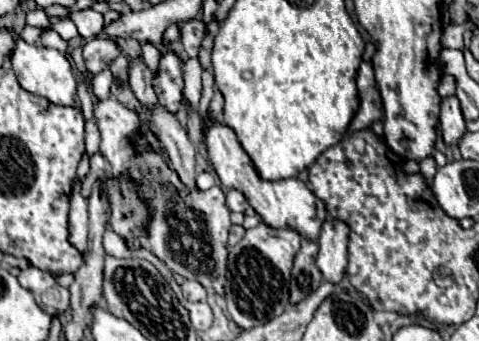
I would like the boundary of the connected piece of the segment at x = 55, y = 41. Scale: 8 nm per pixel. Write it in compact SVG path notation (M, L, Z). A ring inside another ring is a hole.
M45 29L45 31L43 31L41 43L43 43L45 47L53 47L53 49L57 49L57 51L61 51L61 53L67 53L67 41L65 41L59 33L55 33L53 29Z

